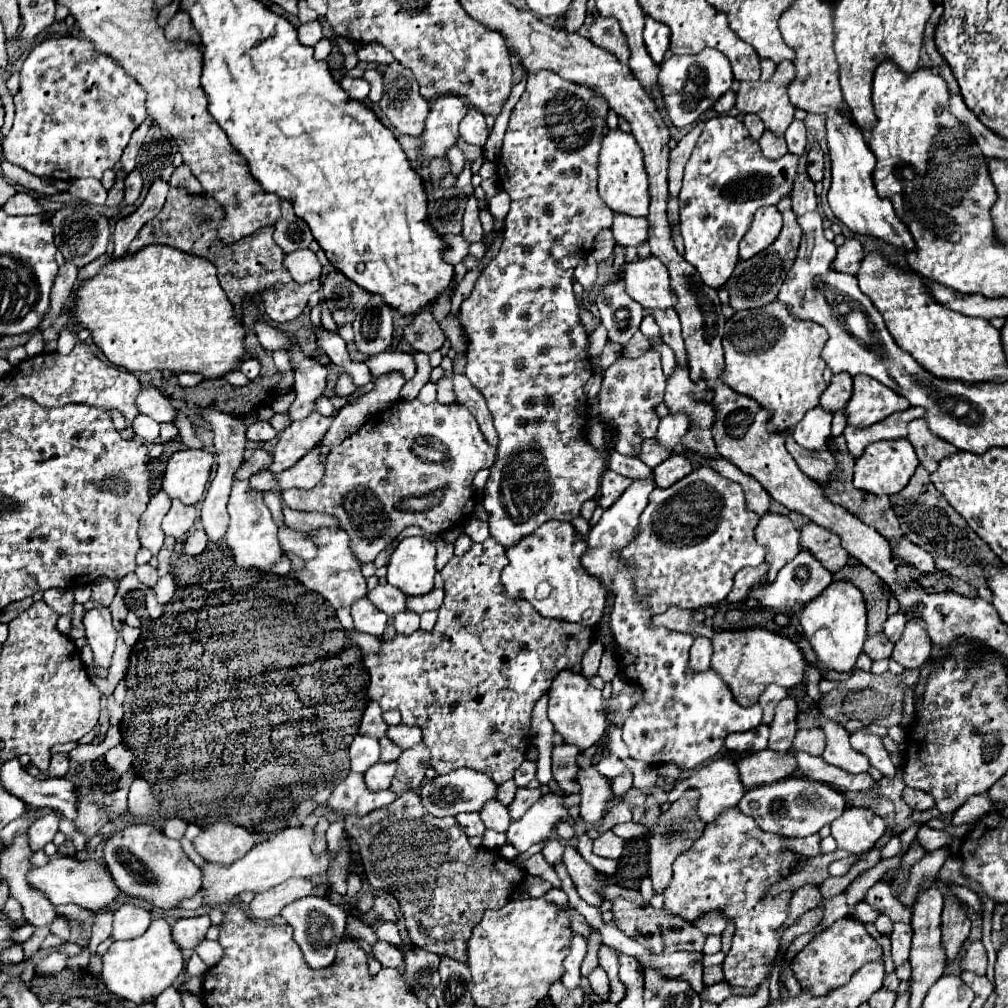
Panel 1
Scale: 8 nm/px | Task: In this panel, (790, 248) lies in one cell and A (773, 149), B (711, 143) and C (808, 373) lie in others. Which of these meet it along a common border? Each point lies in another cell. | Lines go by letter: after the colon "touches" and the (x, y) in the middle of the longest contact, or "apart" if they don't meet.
A: apart
B: touches (731, 273)
C: touches (757, 307)

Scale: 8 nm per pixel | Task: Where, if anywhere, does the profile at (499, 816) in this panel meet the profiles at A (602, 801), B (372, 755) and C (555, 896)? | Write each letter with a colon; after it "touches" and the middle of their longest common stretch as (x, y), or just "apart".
A: apart
B: apart
C: apart

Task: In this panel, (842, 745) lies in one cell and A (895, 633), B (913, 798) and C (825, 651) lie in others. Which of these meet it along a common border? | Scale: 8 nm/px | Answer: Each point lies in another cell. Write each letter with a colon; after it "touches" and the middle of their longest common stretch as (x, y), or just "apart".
A: apart
B: apart
C: apart

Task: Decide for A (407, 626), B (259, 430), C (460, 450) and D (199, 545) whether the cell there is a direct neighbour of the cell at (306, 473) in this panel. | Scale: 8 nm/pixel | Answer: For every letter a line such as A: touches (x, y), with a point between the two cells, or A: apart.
A: apart
B: apart
C: touches (310, 488)
D: apart

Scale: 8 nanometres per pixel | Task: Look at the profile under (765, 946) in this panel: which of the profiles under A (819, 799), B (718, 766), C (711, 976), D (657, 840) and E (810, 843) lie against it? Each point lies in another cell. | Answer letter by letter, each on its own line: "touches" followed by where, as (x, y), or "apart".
A: touches (758, 824)
B: touches (720, 813)
C: touches (722, 972)
D: touches (679, 856)
E: touches (786, 843)

